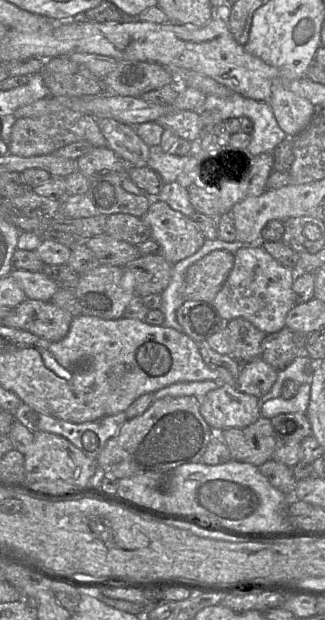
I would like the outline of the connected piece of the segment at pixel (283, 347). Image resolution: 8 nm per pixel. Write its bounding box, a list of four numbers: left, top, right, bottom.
[260,326,308,371]

